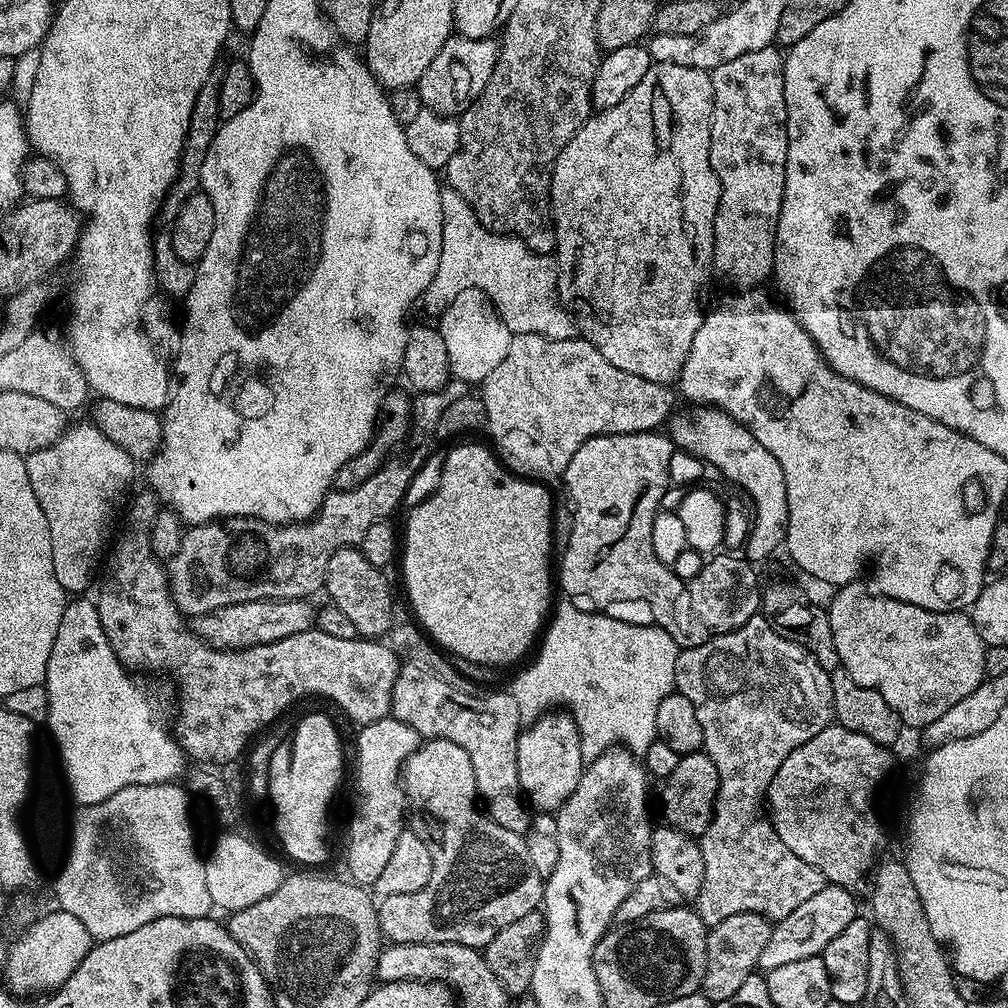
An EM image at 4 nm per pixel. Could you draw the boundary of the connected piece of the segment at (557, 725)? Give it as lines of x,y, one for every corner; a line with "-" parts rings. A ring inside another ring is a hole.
567,710
546,712
521,731
518,738
518,782
527,803
536,812
559,812
566,798
578,790
585,767
578,726

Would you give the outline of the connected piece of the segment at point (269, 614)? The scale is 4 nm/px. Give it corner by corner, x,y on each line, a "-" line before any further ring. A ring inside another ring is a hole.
308,598
238,602
234,606
222,606
222,610
214,610
205,616
195,617
191,621
190,627
211,648
231,650
262,646
270,642
278,642
282,638
290,638
290,634
313,631
318,620
318,608
312,603
313,601

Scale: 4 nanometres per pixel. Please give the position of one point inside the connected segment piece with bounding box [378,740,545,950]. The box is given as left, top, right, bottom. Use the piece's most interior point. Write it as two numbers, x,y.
483,879

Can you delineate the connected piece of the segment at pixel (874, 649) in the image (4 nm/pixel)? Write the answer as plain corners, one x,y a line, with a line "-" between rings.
860,582
841,584
833,592
836,593
833,594
832,601
826,604
826,611
830,622
830,634
834,634
834,650
838,650
840,667
848,671
850,678
854,678
854,682
858,682
858,686
866,686
870,690
878,690
878,694
882,694
882,698
886,698
886,702
890,702
890,706
898,714
901,725
908,727
909,724
910,727
917,728
917,730
927,728
930,722
934,722
934,718
942,718
942,714
946,714
946,710
950,710
950,706
955,706
958,702
962,702
962,698
966,698
966,694
974,694
974,690
978,690
980,683
986,679
984,671
984,650
986,645
971,615
964,612
922,610
922,606
910,606
910,602
902,602
889,596
881,596
875,591
872,591
873,593
867,592
860,585

